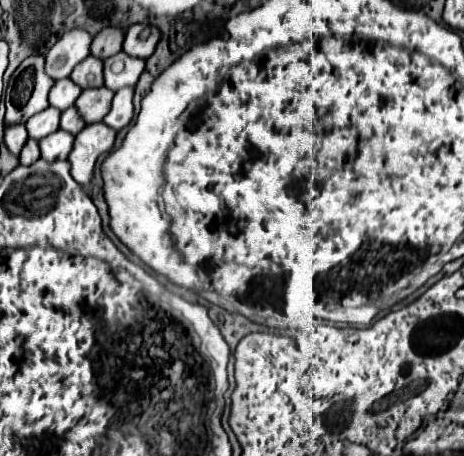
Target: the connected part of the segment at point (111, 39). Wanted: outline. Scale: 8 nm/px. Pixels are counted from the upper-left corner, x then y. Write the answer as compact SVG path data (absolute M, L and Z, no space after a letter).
M104 28L104 32L98 32L98 36L94 36L92 56L106 60L114 56L118 50L122 50L122 42L124 42L122 28Z

